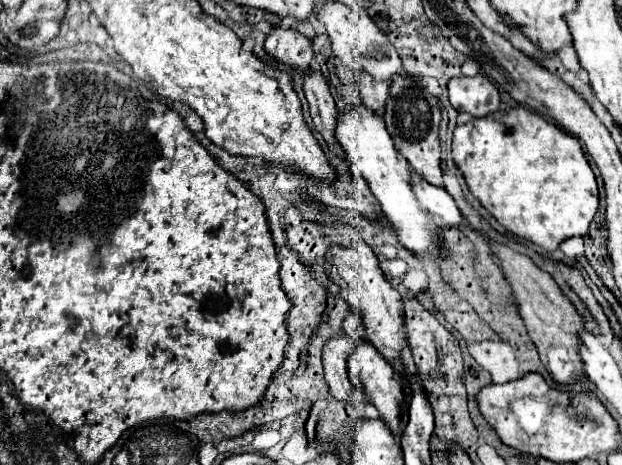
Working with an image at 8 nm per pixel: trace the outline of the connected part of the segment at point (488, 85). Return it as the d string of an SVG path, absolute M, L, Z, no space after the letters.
M484 75L454 77L448 81L448 99L456 111L466 111L472 119L466 125L454 129L452 159L462 171L470 193L482 203L482 207L508 231L518 237L530 239L546 251L556 251L558 245L574 235L586 235L590 221L598 209L598 187L594 171L576 137L564 133L554 123L548 123L540 113L526 107L514 107L510 111L500 109L500 93Z

